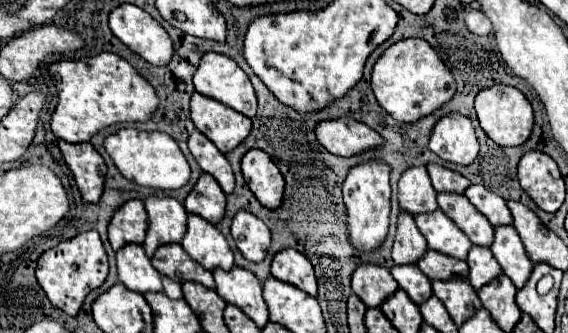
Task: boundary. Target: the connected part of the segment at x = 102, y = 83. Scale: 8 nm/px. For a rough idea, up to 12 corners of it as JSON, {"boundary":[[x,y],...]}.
{"boundary":[[118,54],[50,64],[50,128],[78,144],[144,122],[154,88]]}

